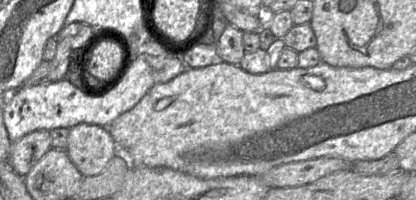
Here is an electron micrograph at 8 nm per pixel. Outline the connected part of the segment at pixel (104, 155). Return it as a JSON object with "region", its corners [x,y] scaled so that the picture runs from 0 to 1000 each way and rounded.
{"region":[[[192,615],[166,645],[161,770],[200,885],[243,865],[281,775],[281,720],[260,635]]]}

